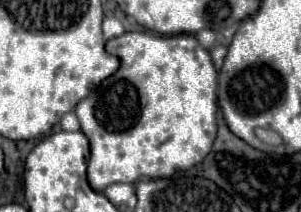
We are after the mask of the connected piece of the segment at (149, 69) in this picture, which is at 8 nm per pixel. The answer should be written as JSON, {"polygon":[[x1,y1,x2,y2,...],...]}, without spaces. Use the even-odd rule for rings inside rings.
{"polygon":[[105,16,103,34,111,38,105,41,105,48,121,60,121,68,75,108,81,130,91,144,87,176,97,192,115,182,133,184,143,176,169,178,179,170,189,170,211,152,217,134,217,73,229,45,227,39,216,36,221,30,170,35,149,30,119,36,121,32,119,20],[215,37,221,43,215,44]]}

